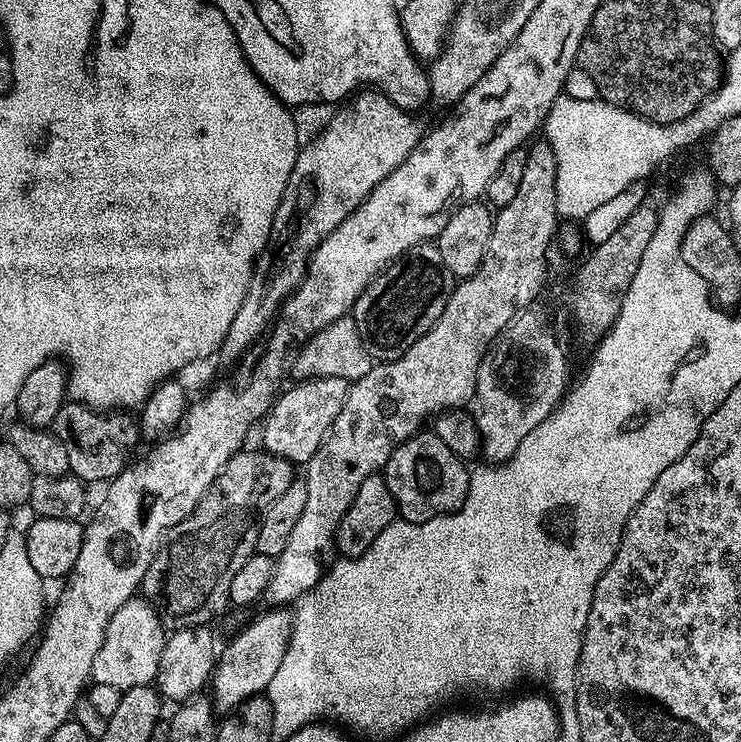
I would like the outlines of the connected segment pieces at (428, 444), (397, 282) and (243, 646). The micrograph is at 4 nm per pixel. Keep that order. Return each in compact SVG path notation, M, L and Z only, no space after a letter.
M421 430L393 450L384 463L382 475L386 486L390 486L399 519L421 524L437 514L459 510L468 493L470 468L442 438L430 430Z
M432 242L417 244L400 259L393 260L375 280L370 281L367 290L357 298L350 315L373 361L397 360L406 350L410 350L410 346L414 346L414 342L418 342L418 338L422 338L422 334L426 334L426 330L438 322L442 310L446 310L446 302L453 287L452 271L444 265L442 254Z
M276 606L272 612L264 612L253 624L248 624L228 645L218 652L216 669L210 681L210 699L215 711L227 714L237 708L242 701L251 696L267 693L292 637L293 613Z

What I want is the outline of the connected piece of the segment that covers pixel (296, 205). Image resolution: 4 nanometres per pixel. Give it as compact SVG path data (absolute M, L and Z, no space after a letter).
M376 90L361 91L356 98L353 104L345 103L337 107L328 125L309 144L307 141L296 155L294 170L274 214L268 245L256 260L246 298L242 298L242 306L238 306L238 314L234 314L234 322L230 322L230 330L218 353L219 359L224 359L228 364L234 363L260 335L261 339L273 327L288 296L307 276L308 259L315 248L372 193L374 186L398 170L398 166L402 166L402 162L406 162L409 154L420 144L422 129L413 113L399 108L393 100Z

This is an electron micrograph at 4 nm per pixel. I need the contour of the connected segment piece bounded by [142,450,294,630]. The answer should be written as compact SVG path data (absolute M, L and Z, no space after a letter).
M263 450L248 451L236 452L234 458L226 462L218 478L214 478L214 482L198 502L198 506L194 506L194 510L186 520L168 529L166 539L157 547L152 557L144 575L142 596L160 615L160 621L163 622L165 629L211 625L213 623L211 620L224 607L229 607L230 578L234 578L234 574L242 570L242 562L249 560L255 553L260 517L264 509L270 502L274 502L274 498L278 498L278 494L284 493L286 486L290 486L290 482L294 479L294 466L290 461Z

